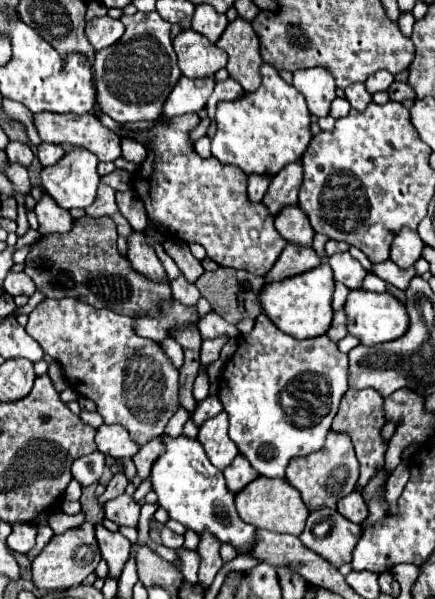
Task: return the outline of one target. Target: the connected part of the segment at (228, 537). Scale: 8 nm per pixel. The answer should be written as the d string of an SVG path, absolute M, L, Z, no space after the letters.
M163 435L163 439L167 449L151 469L153 491L159 497L159 505L171 515L171 519L183 523L197 535L209 531L219 543L233 545L237 553L249 553L249 549L253 549L253 541L257 541L257 529L241 521L235 509L235 497L229 493L223 473L205 457L201 443L183 435L177 439Z

